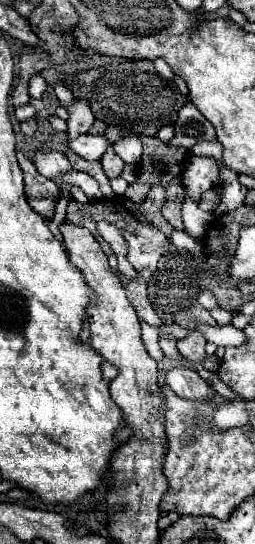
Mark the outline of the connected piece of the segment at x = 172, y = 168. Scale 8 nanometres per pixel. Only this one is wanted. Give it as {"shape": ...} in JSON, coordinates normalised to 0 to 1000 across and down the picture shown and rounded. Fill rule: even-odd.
{"shape":[[[553,250],[549,256],[561,265],[561,283],[553,296],[545,296],[545,311],[553,311],[553,314],[537,314],[537,333],[498,344],[490,362],[522,366],[522,369],[561,369],[561,366],[576,362],[584,340],[639,340],[639,344],[655,347],[655,362],[647,362],[647,377],[639,377],[639,399],[647,399],[686,421],[710,421],[710,417],[718,417],[718,410],[710,410],[710,388],[702,388],[710,358],[718,358],[718,347],[710,347],[710,307],[718,307],[718,296],[741,289],[741,278],[725,278],[725,274],[686,274],[686,270],[671,270],[663,263],[631,259],[616,250]]]}

